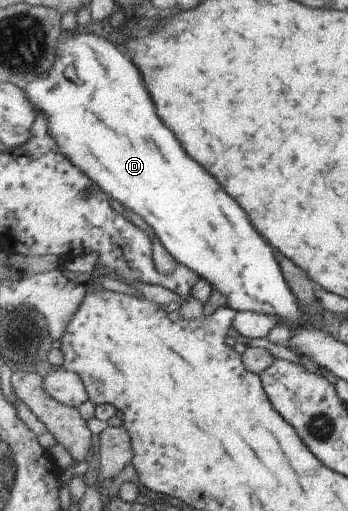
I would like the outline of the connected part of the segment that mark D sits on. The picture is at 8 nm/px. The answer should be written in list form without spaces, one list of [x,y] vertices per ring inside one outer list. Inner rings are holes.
[[[65,33],[65,38],[61,41],[61,46],[59,47],[59,62],[57,62],[57,68],[55,68],[49,76],[45,75],[38,81],[27,83],[26,86],[23,87],[28,90],[30,99],[38,108],[39,116],[47,117],[50,120],[50,133],[55,136],[57,142],[60,144],[60,151],[63,151],[68,157],[71,157],[74,165],[79,166],[80,169],[83,169],[89,174],[92,181],[97,181],[99,188],[121,202],[125,207],[139,214],[152,226],[161,243],[180,264],[189,266],[191,270],[195,270],[199,276],[210,282],[213,289],[219,290],[219,292],[223,293],[223,296],[227,296],[229,308],[235,308],[235,310],[241,310],[241,312],[247,312],[247,310],[249,310],[249,312],[271,314],[271,316],[279,316],[286,324],[297,324],[297,327],[301,325],[303,318],[305,318],[305,312],[303,312],[303,308],[301,308],[301,304],[299,304],[300,298],[289,284],[284,267],[281,266],[281,262],[279,262],[277,256],[275,256],[275,248],[255,230],[249,214],[241,208],[241,204],[239,204],[233,196],[229,196],[229,194],[225,192],[225,188],[219,184],[219,180],[217,180],[215,176],[211,176],[197,160],[193,160],[193,158],[187,154],[187,150],[183,148],[183,144],[179,142],[179,138],[167,128],[167,124],[165,124],[165,122],[161,120],[161,116],[157,114],[157,106],[155,106],[149,90],[143,86],[143,76],[141,76],[139,68],[135,66],[135,62],[131,62],[131,60],[127,58],[127,54],[121,52],[121,47],[116,46],[113,42],[109,42],[109,40],[105,40],[105,38],[99,38],[99,36],[94,34],[76,33],[77,35]],[[57,70],[61,72],[61,76],[55,74]]]

